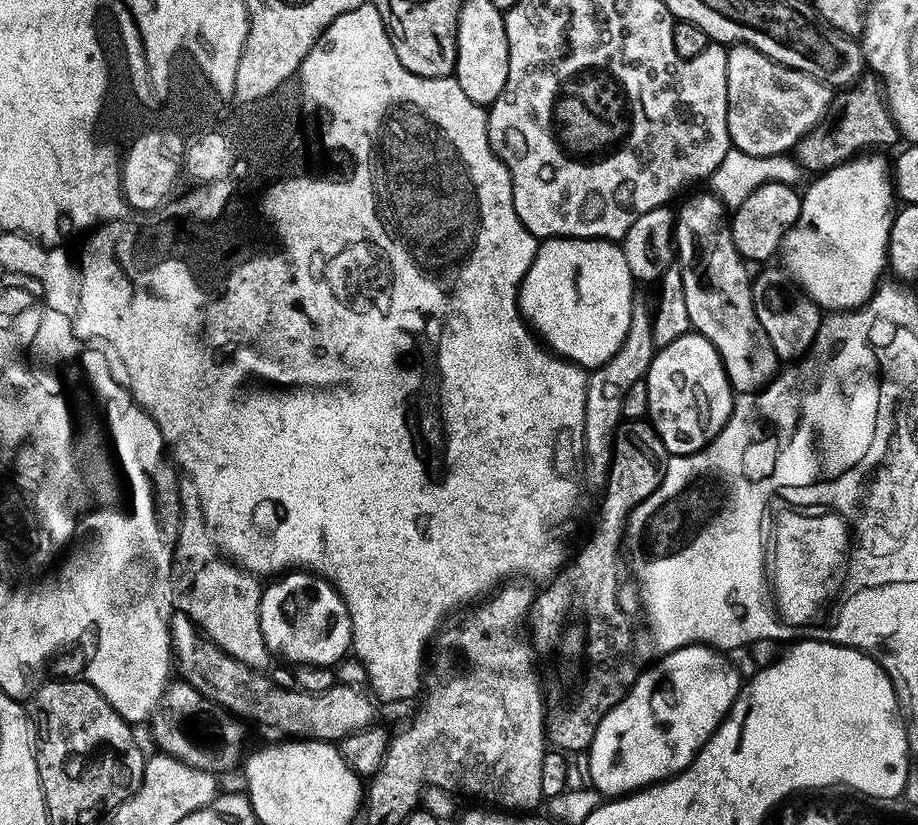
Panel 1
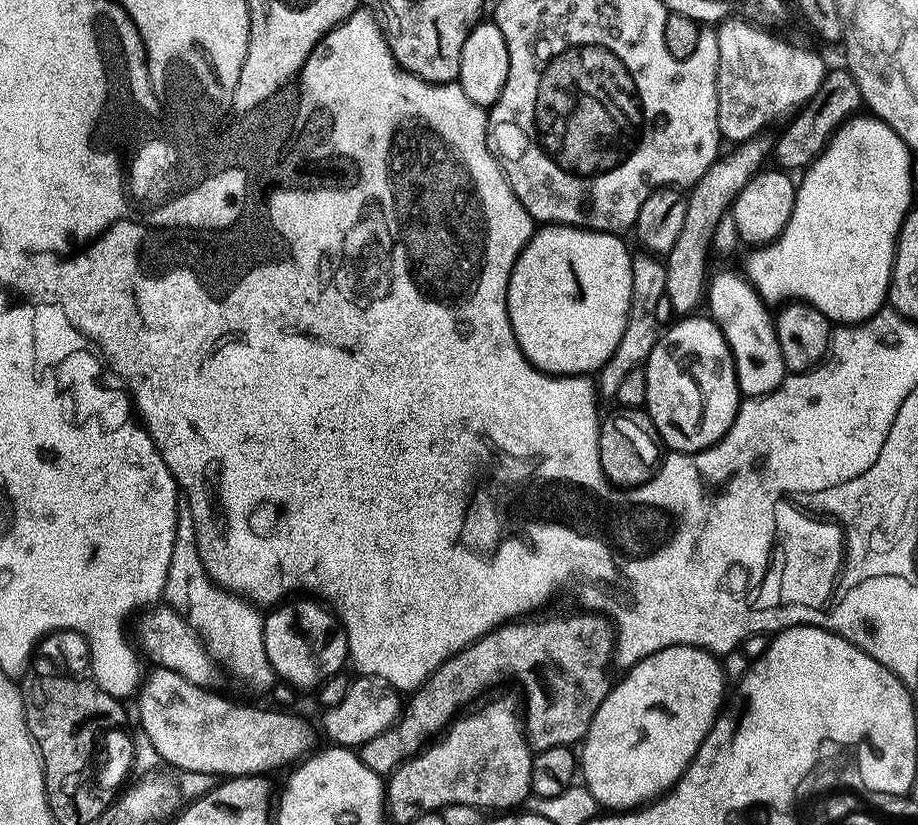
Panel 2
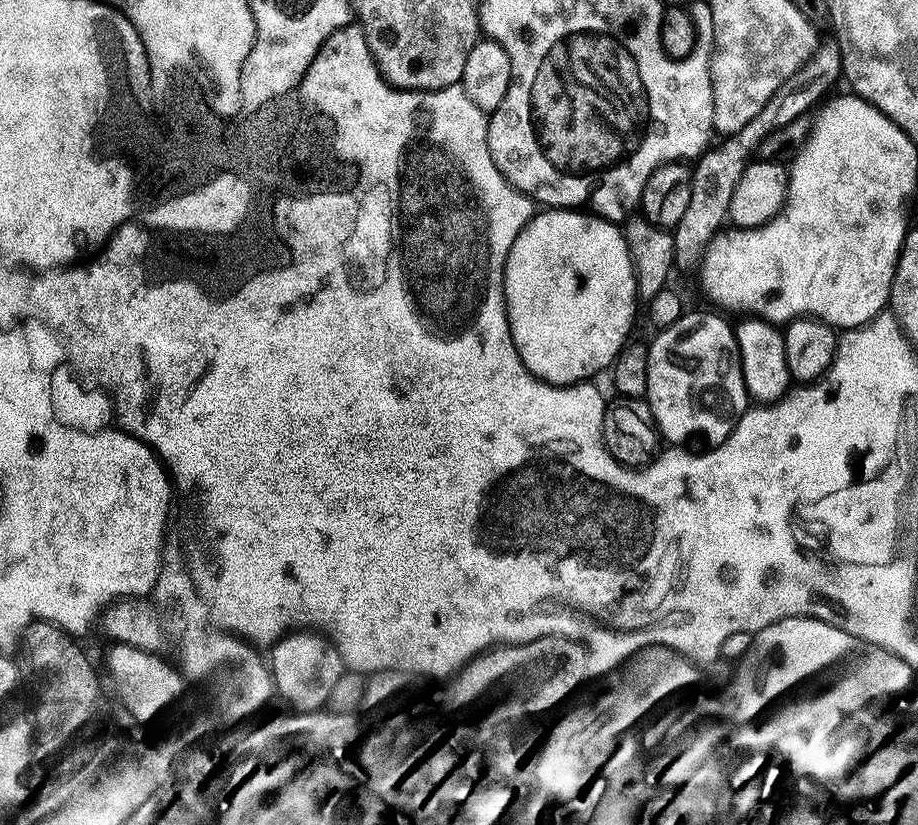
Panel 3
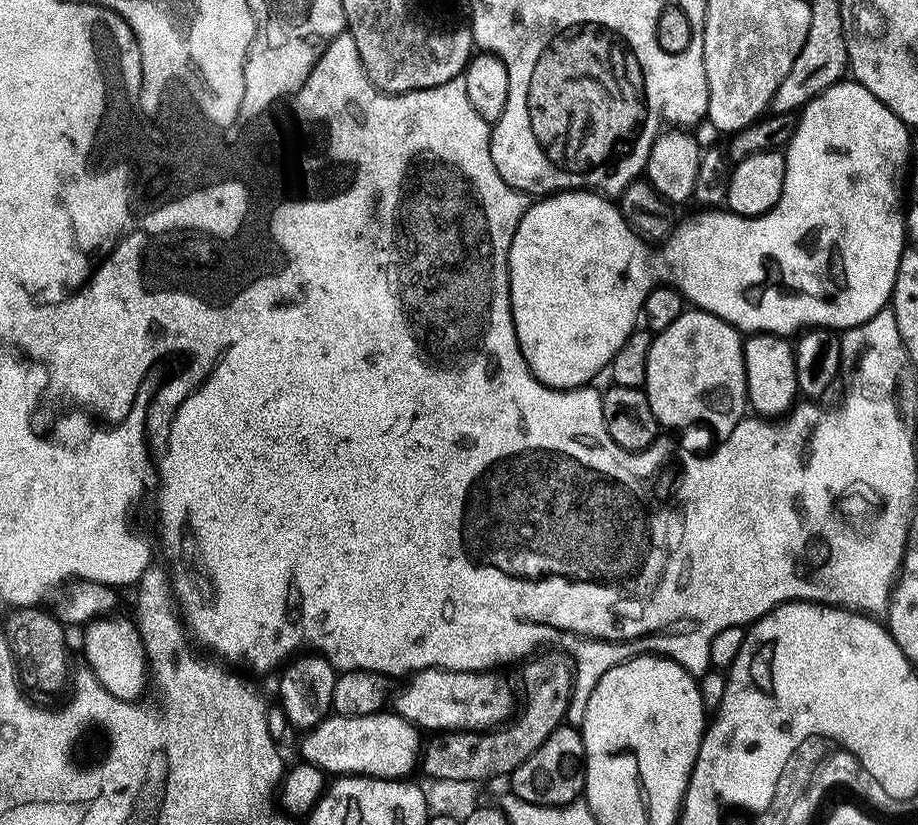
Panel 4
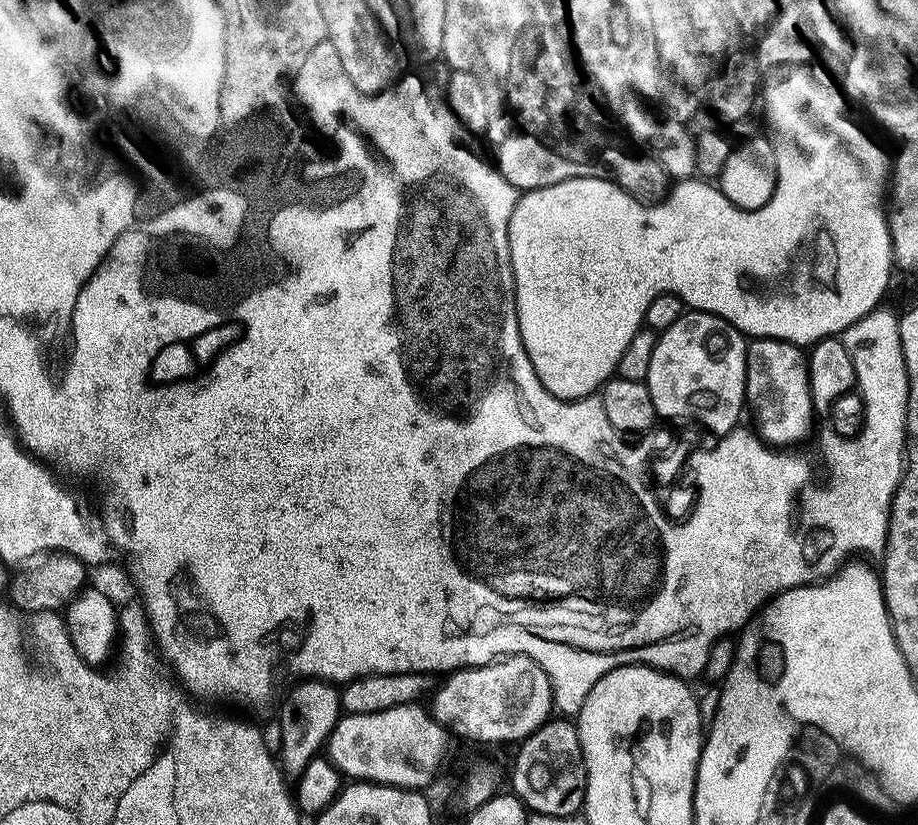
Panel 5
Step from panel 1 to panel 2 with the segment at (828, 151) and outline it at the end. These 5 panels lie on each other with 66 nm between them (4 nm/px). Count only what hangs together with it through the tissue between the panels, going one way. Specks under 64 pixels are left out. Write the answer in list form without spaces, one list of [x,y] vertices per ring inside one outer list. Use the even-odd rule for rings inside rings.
[[[832,69],[825,75],[823,86],[819,94],[807,105],[790,123],[792,123],[781,136],[776,140],[773,147],[773,161],[781,171],[798,172],[805,171],[811,167],[828,147],[829,141],[834,137],[837,129],[847,123],[854,115],[863,109],[864,103],[861,98],[861,88],[852,73],[846,69]]]

